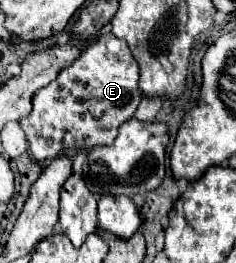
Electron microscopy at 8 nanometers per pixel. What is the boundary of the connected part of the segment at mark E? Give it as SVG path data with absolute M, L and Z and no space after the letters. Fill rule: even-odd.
M111 33L97 37L53 83L33 95L31 115L19 121L27 135L31 157L45 163L75 149L113 143L119 125L133 117L141 99L139 67L127 43Z

